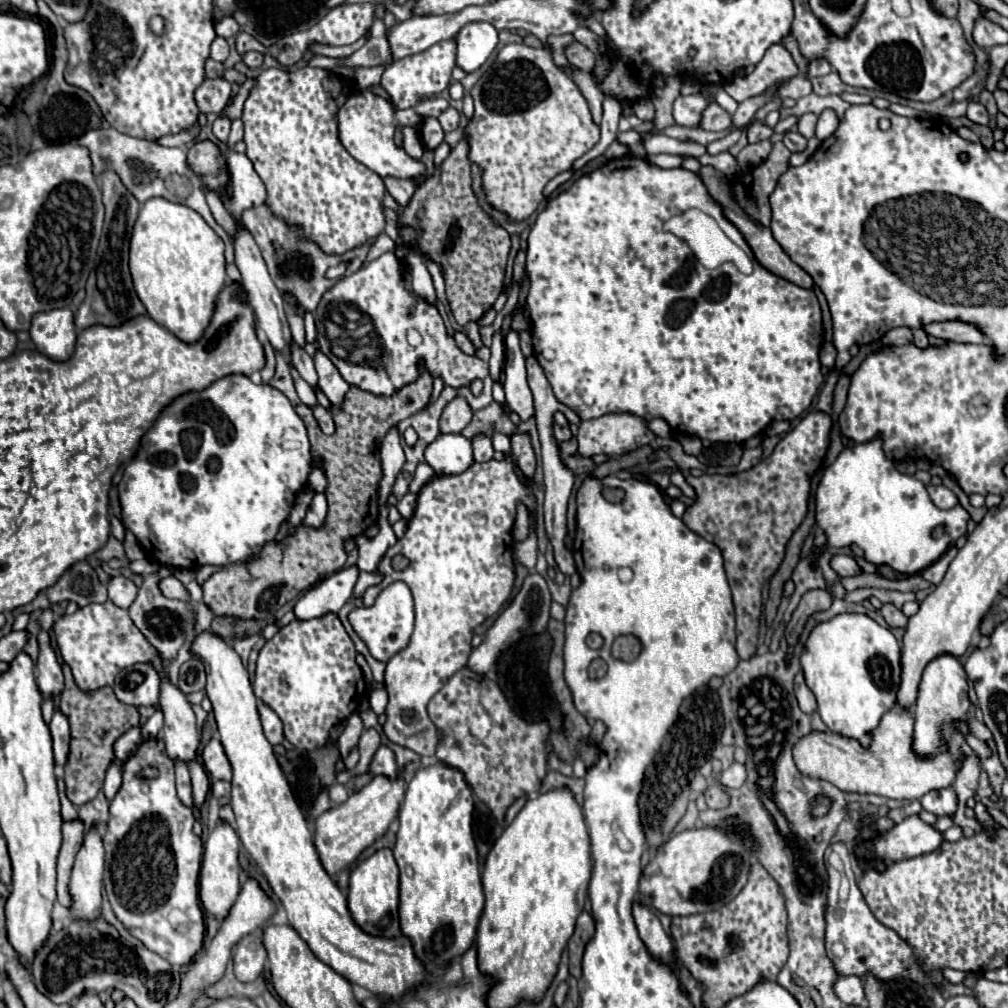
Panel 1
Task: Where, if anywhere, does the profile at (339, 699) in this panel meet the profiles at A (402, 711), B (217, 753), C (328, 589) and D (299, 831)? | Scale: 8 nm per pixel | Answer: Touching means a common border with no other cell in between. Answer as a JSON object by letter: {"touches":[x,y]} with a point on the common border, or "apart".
{"A":"apart","B":"apart","C":{"touches":[314,618]},"D":{"touches":[254,692]}}

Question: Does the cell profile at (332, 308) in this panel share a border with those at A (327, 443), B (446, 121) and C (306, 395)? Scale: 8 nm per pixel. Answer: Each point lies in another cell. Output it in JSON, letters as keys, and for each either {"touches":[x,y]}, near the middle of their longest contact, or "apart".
{"A":{"touches":[382,394]},"B":"apart","C":"apart"}

